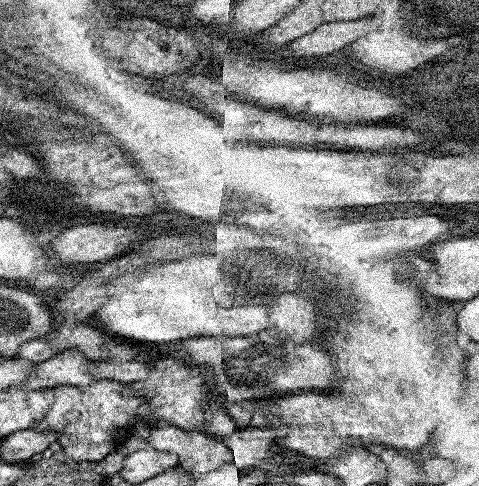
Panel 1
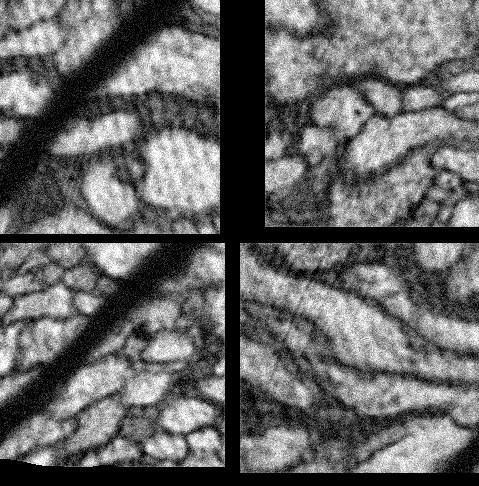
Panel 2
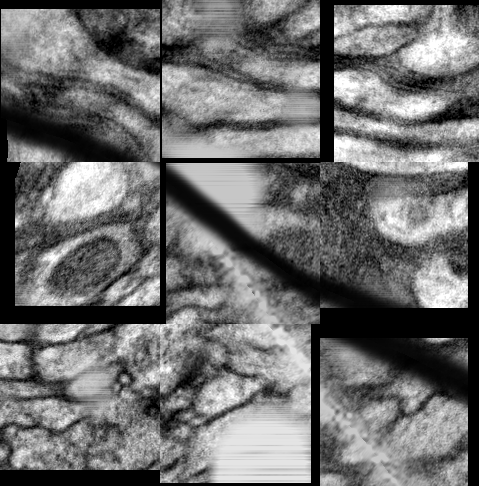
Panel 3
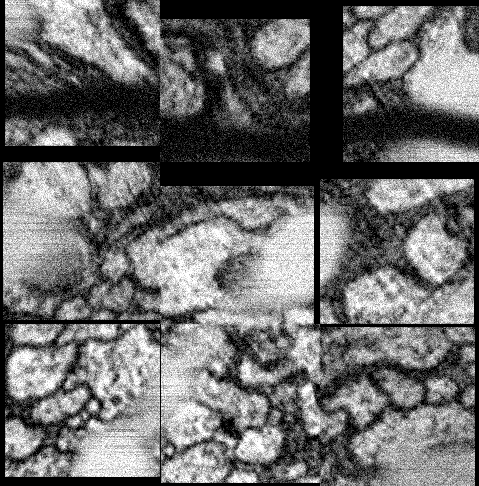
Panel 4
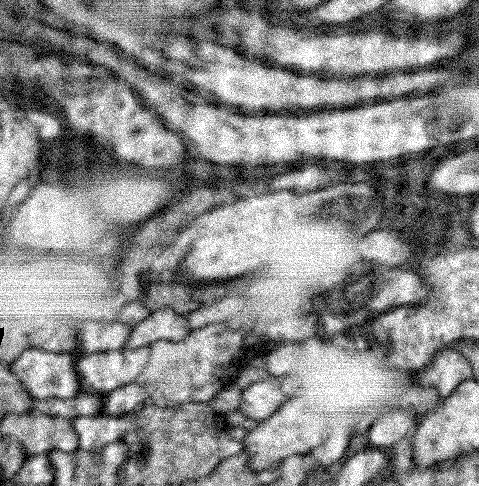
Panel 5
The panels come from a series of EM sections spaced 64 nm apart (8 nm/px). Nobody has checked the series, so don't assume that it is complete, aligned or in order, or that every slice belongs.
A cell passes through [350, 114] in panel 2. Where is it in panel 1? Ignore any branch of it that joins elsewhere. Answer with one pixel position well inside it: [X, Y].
[358, 469]

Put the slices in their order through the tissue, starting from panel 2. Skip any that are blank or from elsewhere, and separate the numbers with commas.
2, 4, 3, 1, 5

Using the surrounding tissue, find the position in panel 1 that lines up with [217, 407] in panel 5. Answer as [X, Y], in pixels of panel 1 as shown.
[106, 468]

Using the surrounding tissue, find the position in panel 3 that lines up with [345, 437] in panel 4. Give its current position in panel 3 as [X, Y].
[391, 422]

